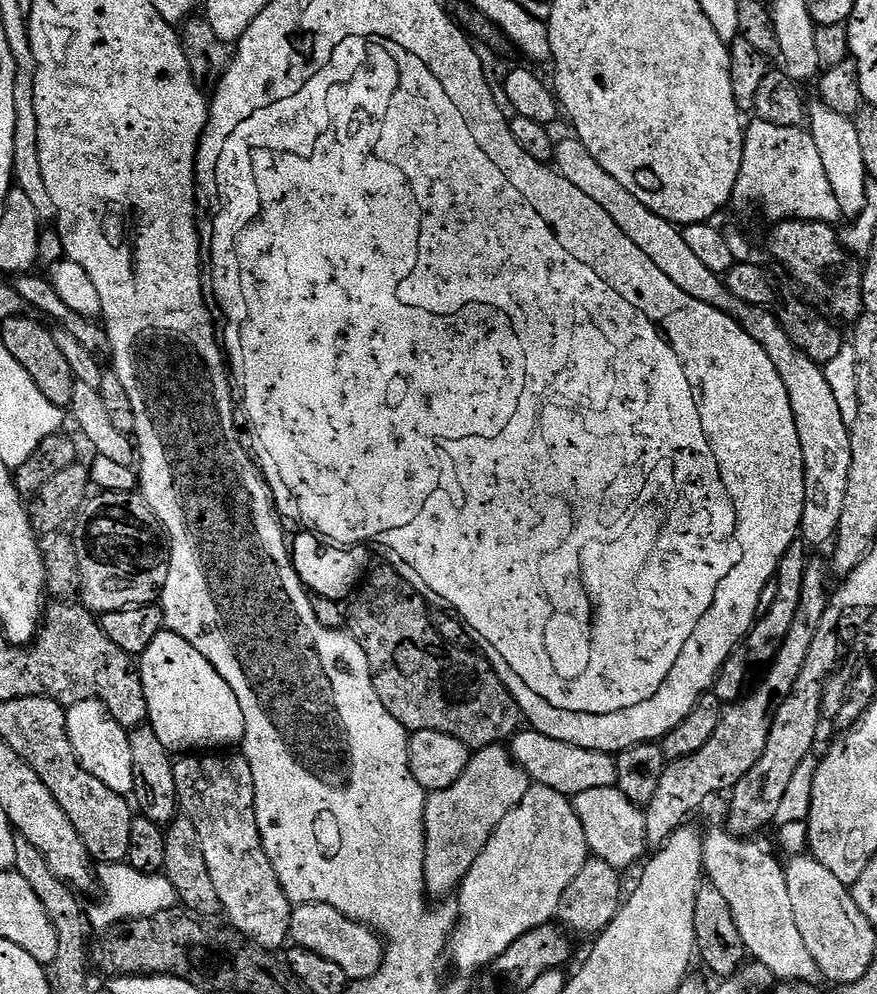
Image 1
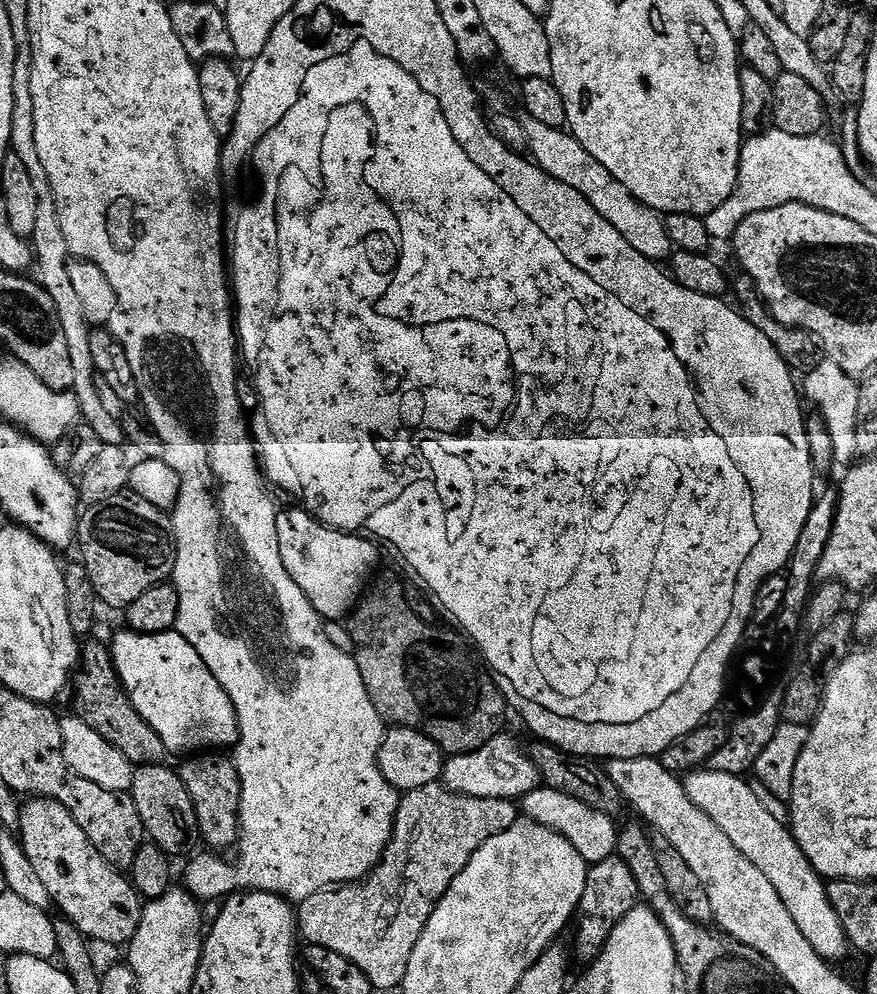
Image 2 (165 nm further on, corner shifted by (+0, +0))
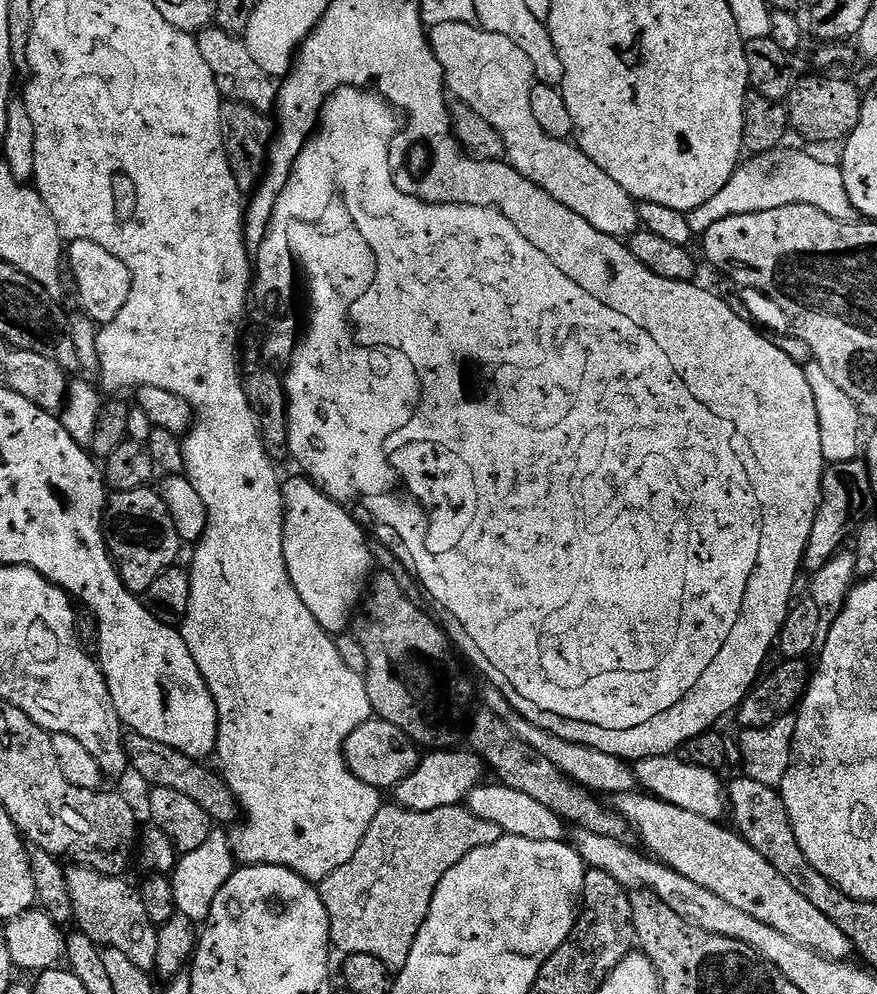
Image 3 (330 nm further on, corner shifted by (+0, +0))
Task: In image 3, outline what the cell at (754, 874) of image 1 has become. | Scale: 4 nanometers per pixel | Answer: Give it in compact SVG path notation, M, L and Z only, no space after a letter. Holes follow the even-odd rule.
M493 686L485 690L483 707L487 711L498 714L498 718L502 718L502 722L506 722L506 726L510 726L512 733L522 742L526 742L526 746L534 746L534 750L538 750L542 758L550 758L550 762L554 762L554 766L558 766L562 774L569 776L572 783L581 784L593 794L612 792L613 797L637 791L636 773L631 763L621 760L618 756L602 754L602 750L594 750L590 746L578 746L578 742L566 742L558 738L558 734L550 734L550 730L542 730L542 726L534 726L534 722L522 718L522 714L518 714L518 710L510 706L510 702L500 693L499 687Z

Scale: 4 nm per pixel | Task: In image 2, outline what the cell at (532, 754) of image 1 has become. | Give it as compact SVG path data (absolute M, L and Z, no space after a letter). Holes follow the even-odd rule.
M507 734L490 738L486 746L476 752L461 756L448 756L444 761L442 783L449 792L458 792L461 796L474 798L498 798L499 800L519 801L530 790L541 787L540 771L527 751L520 749L516 740Z

